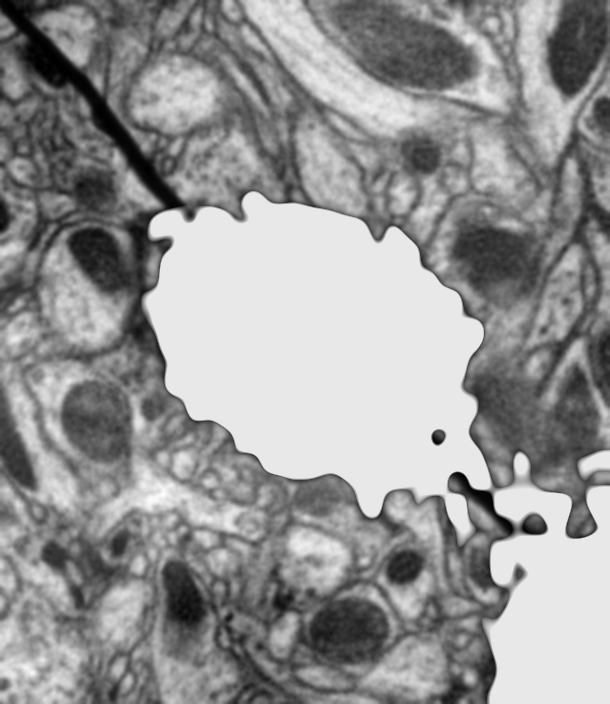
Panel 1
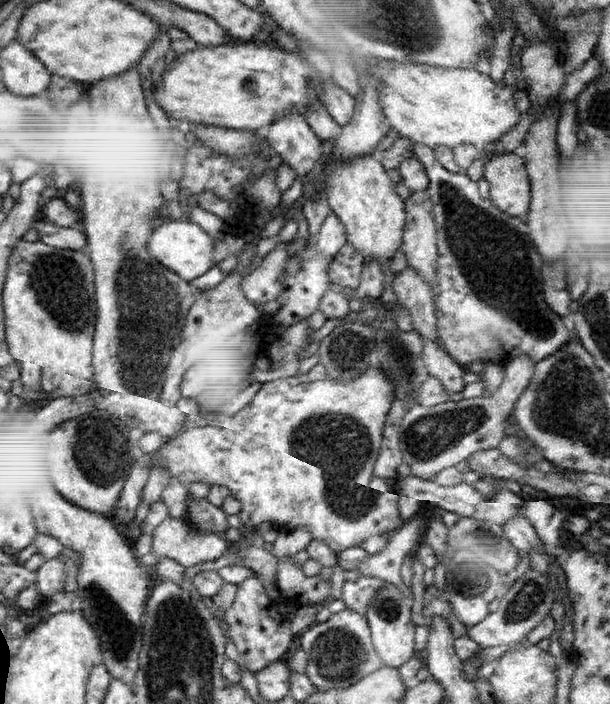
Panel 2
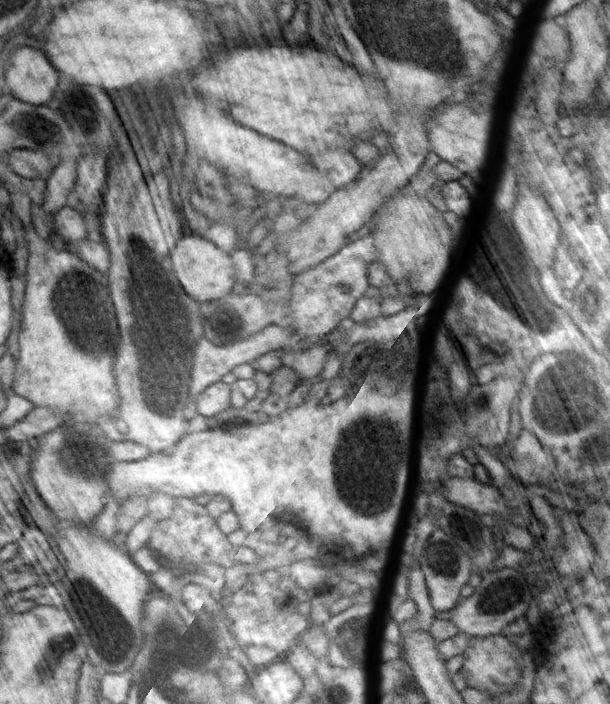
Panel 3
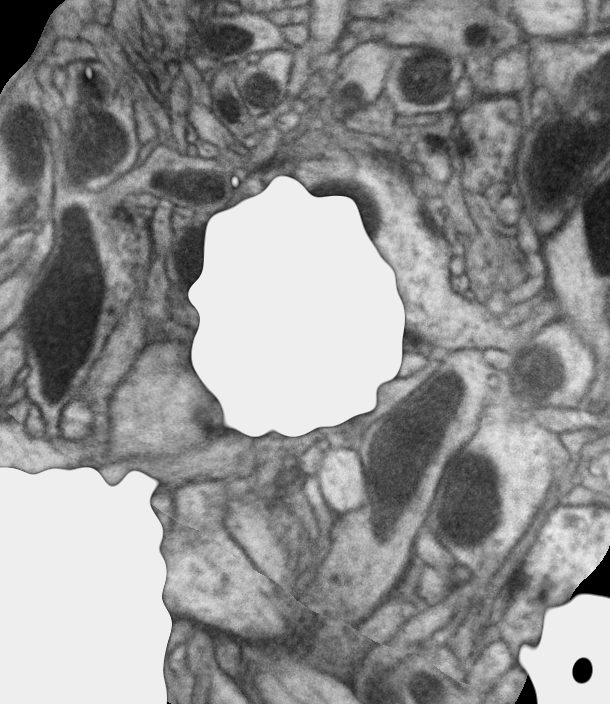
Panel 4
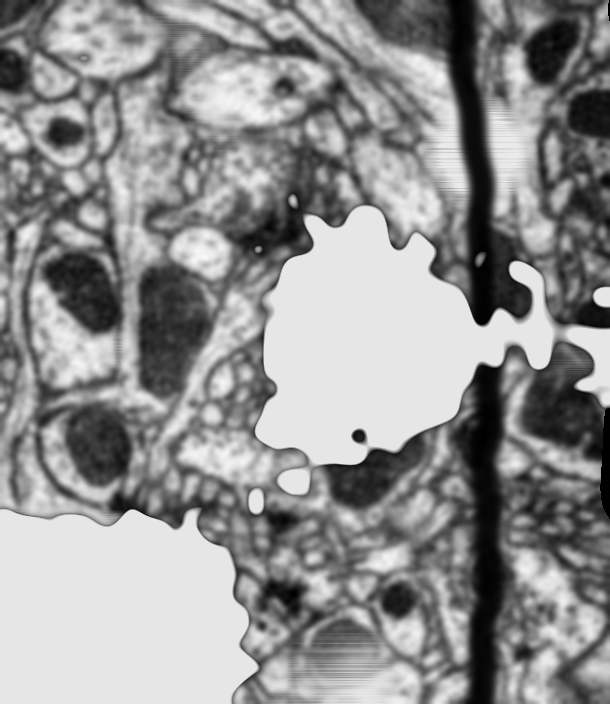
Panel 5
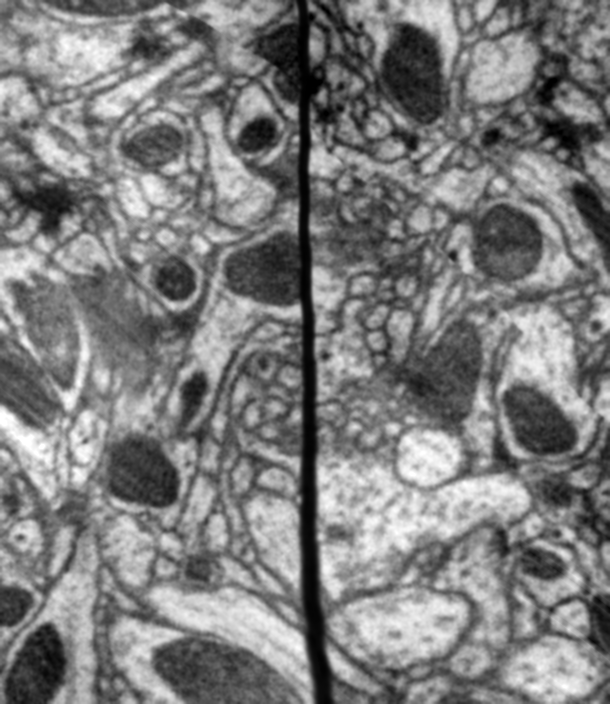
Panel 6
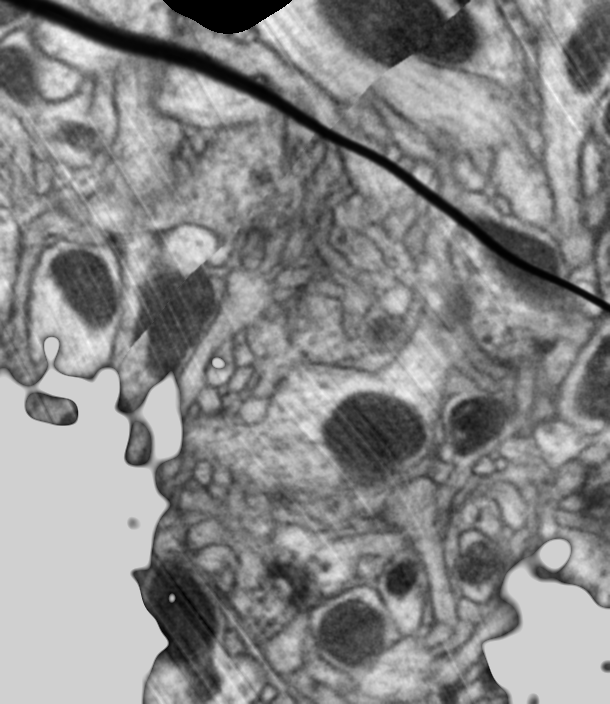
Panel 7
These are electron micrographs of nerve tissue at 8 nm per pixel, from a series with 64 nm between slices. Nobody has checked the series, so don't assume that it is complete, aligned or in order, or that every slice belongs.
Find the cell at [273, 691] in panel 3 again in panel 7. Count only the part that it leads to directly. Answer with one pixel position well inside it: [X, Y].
[284, 651]

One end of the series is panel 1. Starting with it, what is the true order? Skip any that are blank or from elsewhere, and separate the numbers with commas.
1, 6, 7, 5, 2, 4, 3

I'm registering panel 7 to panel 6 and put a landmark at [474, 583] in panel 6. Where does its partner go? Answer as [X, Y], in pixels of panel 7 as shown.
[145, 125]

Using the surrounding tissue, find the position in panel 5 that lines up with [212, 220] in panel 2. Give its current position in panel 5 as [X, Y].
[241, 223]

